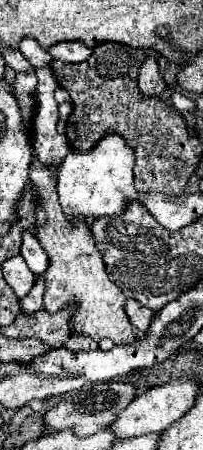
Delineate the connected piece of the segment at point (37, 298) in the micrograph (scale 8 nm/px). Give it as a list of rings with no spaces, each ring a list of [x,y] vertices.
[[[37,277],[37,283],[33,285],[31,293],[21,299],[21,311],[23,313],[31,315],[39,309],[43,309],[43,281],[41,281],[41,277]]]

